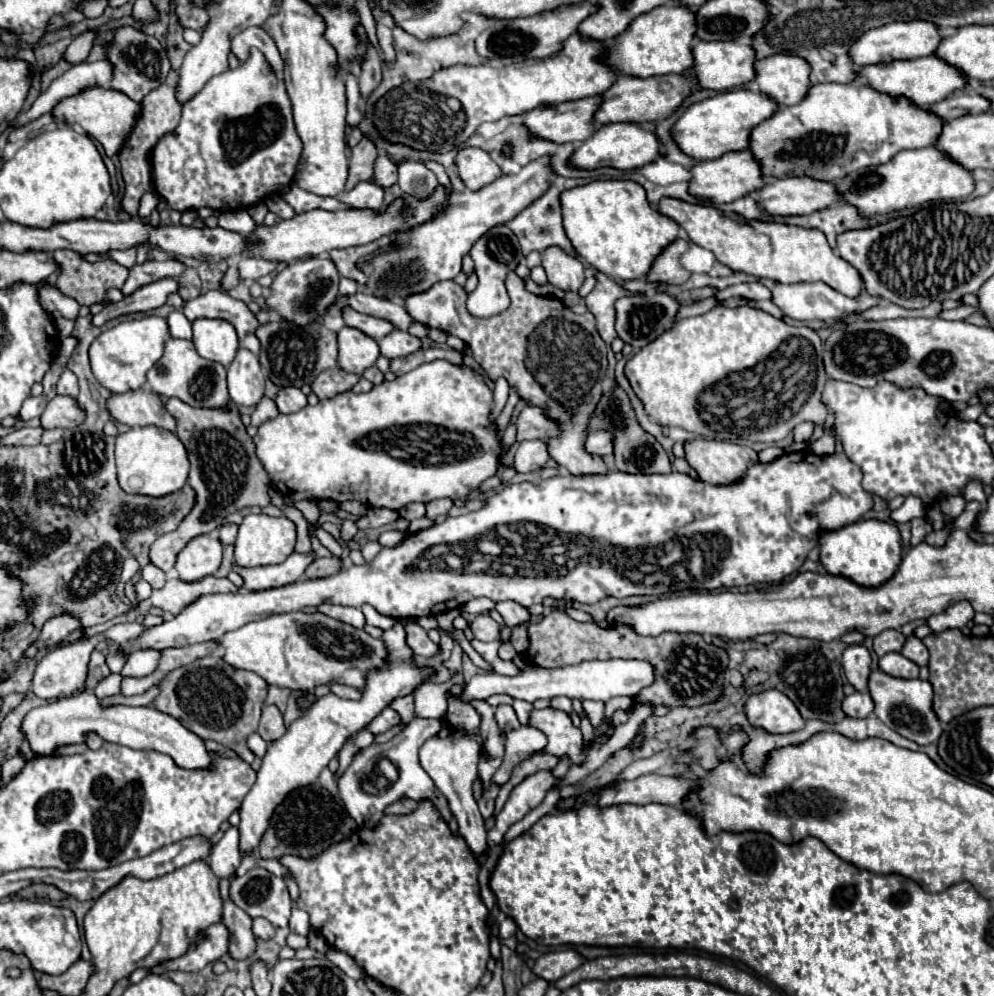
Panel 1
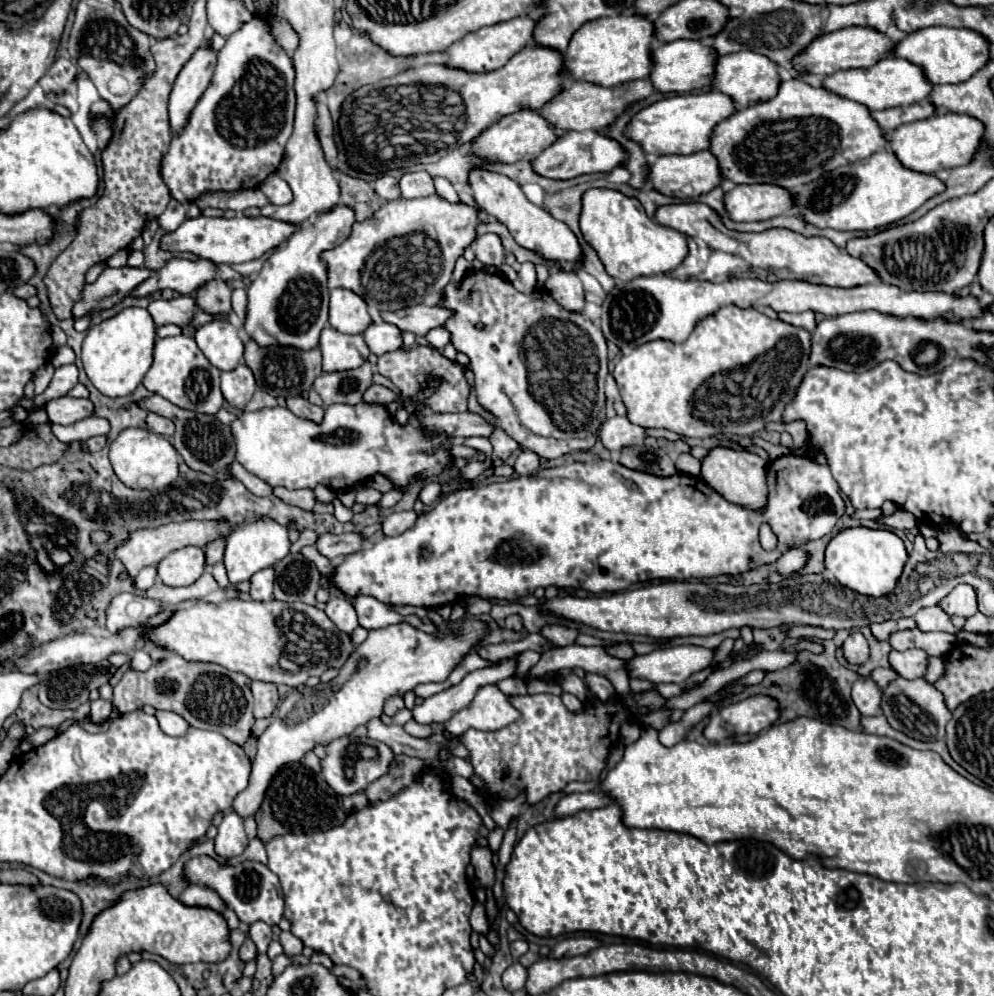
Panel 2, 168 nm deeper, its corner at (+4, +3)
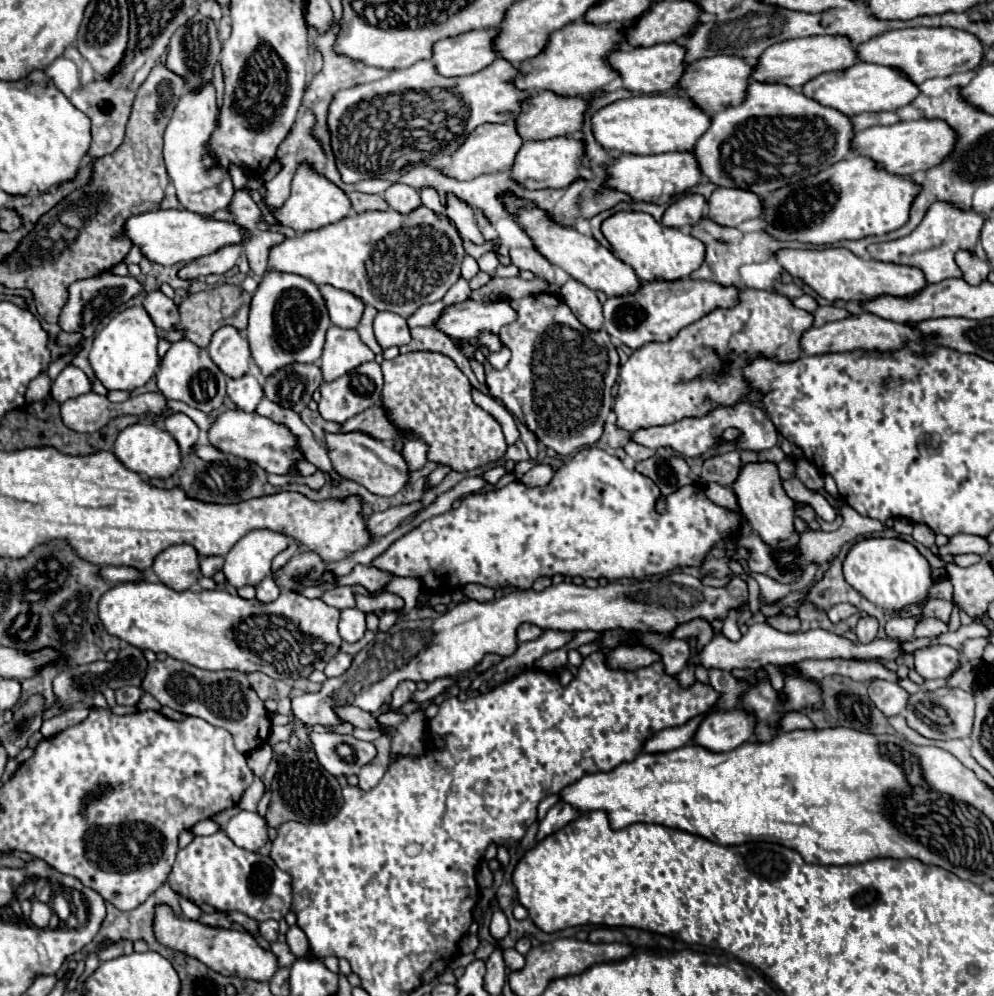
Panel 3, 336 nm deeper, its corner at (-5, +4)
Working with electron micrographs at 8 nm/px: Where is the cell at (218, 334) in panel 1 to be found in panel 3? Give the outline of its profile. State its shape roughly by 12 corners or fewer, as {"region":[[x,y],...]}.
{"region":[[234,326],[212,334],[208,354],[230,378],[250,368],[248,340]]}

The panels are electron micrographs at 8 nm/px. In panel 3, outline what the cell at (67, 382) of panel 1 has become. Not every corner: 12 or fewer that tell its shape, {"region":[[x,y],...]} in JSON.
{"region":[[66,366],[52,382],[52,398],[66,402],[90,392],[88,376]]}

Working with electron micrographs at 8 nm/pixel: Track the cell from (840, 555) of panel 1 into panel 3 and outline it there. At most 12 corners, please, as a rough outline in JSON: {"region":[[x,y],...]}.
{"region":[[864,538],[844,558],[854,590],[888,612],[922,602],[928,560],[900,538]]}

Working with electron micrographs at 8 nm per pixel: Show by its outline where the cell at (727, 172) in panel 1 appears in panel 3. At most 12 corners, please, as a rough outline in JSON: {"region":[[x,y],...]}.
{"region":[[694,152],[618,156],[608,184],[668,204],[704,174]]}

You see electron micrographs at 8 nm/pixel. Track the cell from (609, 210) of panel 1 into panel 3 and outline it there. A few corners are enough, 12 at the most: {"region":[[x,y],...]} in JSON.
{"region":[[646,212],[602,234],[642,282],[688,278],[704,244]]}

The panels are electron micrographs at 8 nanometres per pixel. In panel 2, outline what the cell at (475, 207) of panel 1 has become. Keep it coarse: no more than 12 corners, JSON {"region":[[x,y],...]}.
{"region":[[395,199],[321,253],[371,311],[435,305],[477,211]]}

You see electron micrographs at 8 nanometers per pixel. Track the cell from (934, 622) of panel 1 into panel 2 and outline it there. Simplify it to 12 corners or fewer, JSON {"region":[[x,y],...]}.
{"region":[[957,585],[939,605],[947,615],[977,613],[977,593]]}

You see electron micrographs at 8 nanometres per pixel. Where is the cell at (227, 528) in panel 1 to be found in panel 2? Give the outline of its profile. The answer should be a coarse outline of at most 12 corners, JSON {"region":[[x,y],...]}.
{"region":[[217,539],[205,547],[207,565],[223,559],[225,541]]}

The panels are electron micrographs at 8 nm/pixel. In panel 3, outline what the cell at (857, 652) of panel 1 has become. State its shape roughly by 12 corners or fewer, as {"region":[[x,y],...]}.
{"region":[[868,616],[856,626],[858,642],[868,644],[876,638],[878,622]]}

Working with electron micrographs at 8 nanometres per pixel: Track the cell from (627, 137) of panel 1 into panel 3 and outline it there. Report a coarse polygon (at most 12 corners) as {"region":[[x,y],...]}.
{"region":[[582,138],[524,142],[512,178],[566,188],[580,178]]}

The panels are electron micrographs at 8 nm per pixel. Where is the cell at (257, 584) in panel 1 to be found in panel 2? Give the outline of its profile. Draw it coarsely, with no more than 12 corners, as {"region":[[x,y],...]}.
{"region":[[273,567],[251,577],[253,601],[273,599]]}

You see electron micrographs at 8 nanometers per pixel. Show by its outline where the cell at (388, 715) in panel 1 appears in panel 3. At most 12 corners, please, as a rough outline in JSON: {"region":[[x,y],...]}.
{"region":[[402,682],[392,694],[390,710],[402,708],[416,692],[414,682]]}

